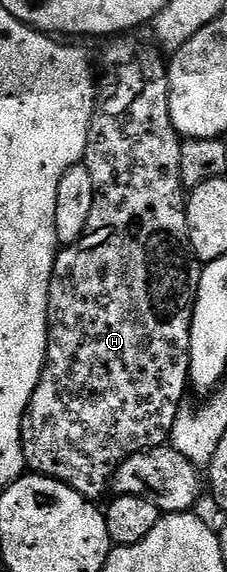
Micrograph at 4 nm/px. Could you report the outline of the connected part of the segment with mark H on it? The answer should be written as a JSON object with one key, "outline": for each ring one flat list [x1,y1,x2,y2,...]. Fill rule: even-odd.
{"outline":[[123,35,112,40,112,45,103,53,103,77,101,73,97,81,99,102,96,104,95,114,91,117,87,150,83,156,89,176,93,178,93,211,89,215,83,238,60,248,55,258,47,300,47,361,43,364,41,379,33,391,31,402,27,405,27,416,23,418,23,455,26,464,30,468,32,465,36,474,54,477,56,481,73,487,88,499,99,499,99,496,109,489,121,461,144,453,146,449,158,449,168,444,171,428,184,404,183,396,189,393,191,376,189,339,195,296,199,290,201,263,191,252,191,240,187,234,185,190,179,178,181,138,169,115,168,62,162,57,164,54,158,44,150,40,142,41,135,36,139,35]]}

